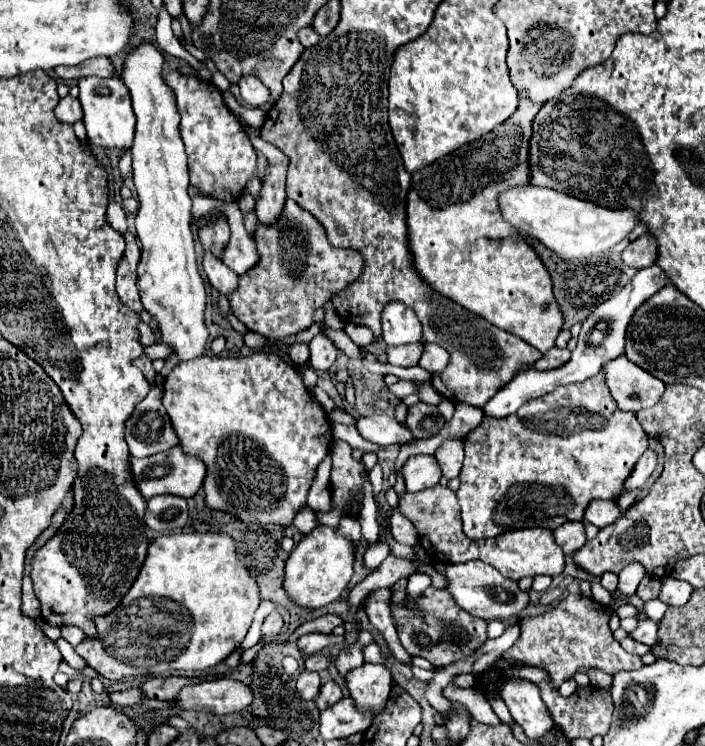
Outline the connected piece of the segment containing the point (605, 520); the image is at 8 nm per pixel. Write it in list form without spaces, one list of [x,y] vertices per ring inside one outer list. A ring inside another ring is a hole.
[[[594,500],[584,514],[584,520],[588,520],[590,524],[594,524],[596,528],[604,528],[614,524],[620,518],[620,506],[618,502],[612,500]]]

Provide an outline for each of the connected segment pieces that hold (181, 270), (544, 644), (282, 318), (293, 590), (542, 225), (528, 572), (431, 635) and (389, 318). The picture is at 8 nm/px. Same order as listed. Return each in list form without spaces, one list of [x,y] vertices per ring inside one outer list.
[[[144,42],[126,56],[122,82],[130,90],[136,114],[136,134],[130,152],[134,158],[134,186],[140,198],[140,210],[136,214],[136,234],[142,242],[138,290],[144,308],[150,312],[160,330],[162,342],[168,342],[174,350],[174,354],[166,358],[164,370],[160,371],[160,375],[166,378],[178,362],[204,354],[208,344],[208,328],[204,326],[204,278],[196,266],[194,236],[190,226],[192,200],[186,192],[190,184],[186,152],[178,130],[180,114],[172,90],[162,80],[162,64],[162,52]]]
[[[570,594],[560,600],[550,612],[530,618],[520,618],[520,638],[514,646],[512,660],[516,664],[528,666],[544,666],[554,682],[560,686],[564,680],[572,678],[574,672],[586,672],[588,668],[600,668],[608,674],[616,674],[622,670],[642,668],[644,662],[640,656],[628,654],[612,636],[608,608],[600,606],[596,600],[586,598],[582,594]]]
[[[286,198],[284,202],[284,210],[280,218],[276,218],[272,224],[256,226],[254,242],[258,248],[260,264],[256,264],[256,268],[250,268],[244,276],[240,276],[240,288],[236,288],[236,292],[232,292],[228,300],[230,300],[230,308],[234,316],[240,322],[244,322],[250,332],[262,334],[268,340],[284,340],[292,334],[298,334],[300,330],[310,328],[314,324],[312,320],[314,310],[324,308],[324,304],[332,300],[336,292],[356,282],[364,266],[364,258],[360,256],[360,252],[348,250],[348,248],[334,248],[332,244],[328,244],[322,224],[316,222],[310,212],[300,208],[290,198]]]
[[[316,526],[310,534],[304,534],[286,560],[286,594],[304,608],[320,608],[340,598],[354,574],[356,550],[350,536],[338,532],[338,526]]]
[[[540,186],[510,188],[500,196],[500,206],[506,222],[516,226],[520,232],[528,234],[530,238],[540,240],[546,248],[550,248],[564,260],[588,258],[606,252],[614,244],[624,240],[640,222],[636,212],[632,212],[632,208],[612,210]]]
[[[440,484],[420,490],[420,492],[404,492],[398,498],[398,510],[404,514],[418,530],[420,546],[426,554],[436,562],[468,562],[468,560],[482,560],[500,570],[500,574],[510,576],[512,580],[520,580],[524,576],[558,576],[564,570],[564,552],[554,542],[554,534],[546,528],[524,528],[524,530],[510,530],[496,538],[486,540],[470,540],[462,532],[460,520],[460,506],[456,494],[450,488]]]
[[[428,586],[418,600],[410,600],[406,594],[404,604],[390,602],[390,616],[394,626],[398,626],[402,646],[412,652],[412,656],[422,656],[436,668],[470,656],[486,640],[486,620],[472,618],[472,614],[464,612],[448,592],[436,590],[434,586]]]
[[[390,300],[382,312],[382,340],[392,346],[420,342],[422,324],[414,310],[402,302]]]

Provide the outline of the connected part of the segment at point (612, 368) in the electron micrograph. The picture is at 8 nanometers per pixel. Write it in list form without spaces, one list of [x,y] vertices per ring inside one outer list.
[[[620,356],[604,366],[606,384],[612,398],[622,410],[644,410],[660,400],[666,384],[642,370],[626,356]]]

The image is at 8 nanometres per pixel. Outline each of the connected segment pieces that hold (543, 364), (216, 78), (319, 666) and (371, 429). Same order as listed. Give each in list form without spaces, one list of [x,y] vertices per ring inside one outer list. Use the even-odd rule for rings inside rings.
[[[552,348],[548,350],[532,368],[534,370],[552,370],[552,368],[560,368],[568,362],[568,356],[570,356],[570,350],[568,348]]]
[[[207,59],[202,61],[202,64],[212,73],[211,82],[216,85],[222,92],[228,91],[231,84],[228,82],[226,77],[216,68],[214,63],[210,59]]]
[[[314,654],[314,656],[310,656],[310,658],[306,658],[306,664],[304,664],[304,668],[308,670],[308,672],[320,672],[320,670],[324,670],[326,666],[328,666],[328,658],[326,656],[322,656],[322,654]]]
[[[374,414],[368,418],[360,418],[356,422],[356,428],[368,442],[374,442],[378,446],[408,444],[414,440],[406,424],[400,424],[396,418],[390,418],[386,414]]]

